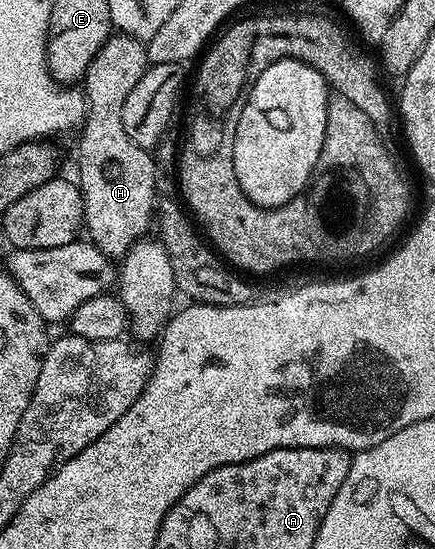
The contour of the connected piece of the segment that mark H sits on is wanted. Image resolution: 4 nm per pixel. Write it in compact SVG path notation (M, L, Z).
M121 34L111 35L109 40L104 42L104 46L96 54L96 58L92 58L92 62L88 66L84 77L84 95L86 97L86 119L81 125L80 133L82 137L78 140L78 176L76 175L77 183L82 189L82 215L84 217L85 231L90 231L88 235L89 243L95 244L105 256L111 258L121 258L126 255L127 250L147 235L146 232L151 231L152 217L156 212L156 193L154 191L154 183L157 182L156 170L153 168L153 158L147 149L136 146L136 142L132 142L132 138L128 138L128 133L124 130L124 98L128 98L128 94L132 94L132 86L136 86L136 82L140 82L140 78L145 74L148 67L146 59L146 44L141 40L135 40L133 36L123 36Z

